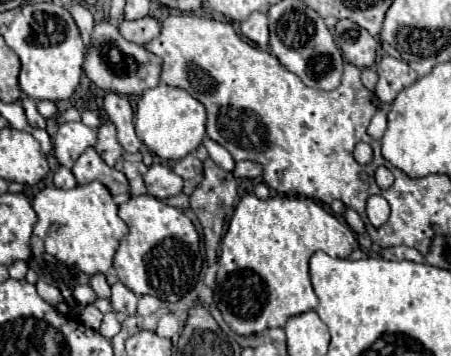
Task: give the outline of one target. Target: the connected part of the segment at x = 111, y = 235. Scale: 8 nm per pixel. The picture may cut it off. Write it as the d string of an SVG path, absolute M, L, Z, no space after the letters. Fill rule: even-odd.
M95 180L85 186L75 186L71 190L47 186L33 198L33 210L37 214L35 234L43 240L47 254L53 254L57 260L61 260L65 264L77 266L85 274L97 274L97 272L105 274L111 268L115 250L117 250L121 238L127 234L127 224L117 216L117 204L115 204L113 196L109 194L109 188L103 182Z

